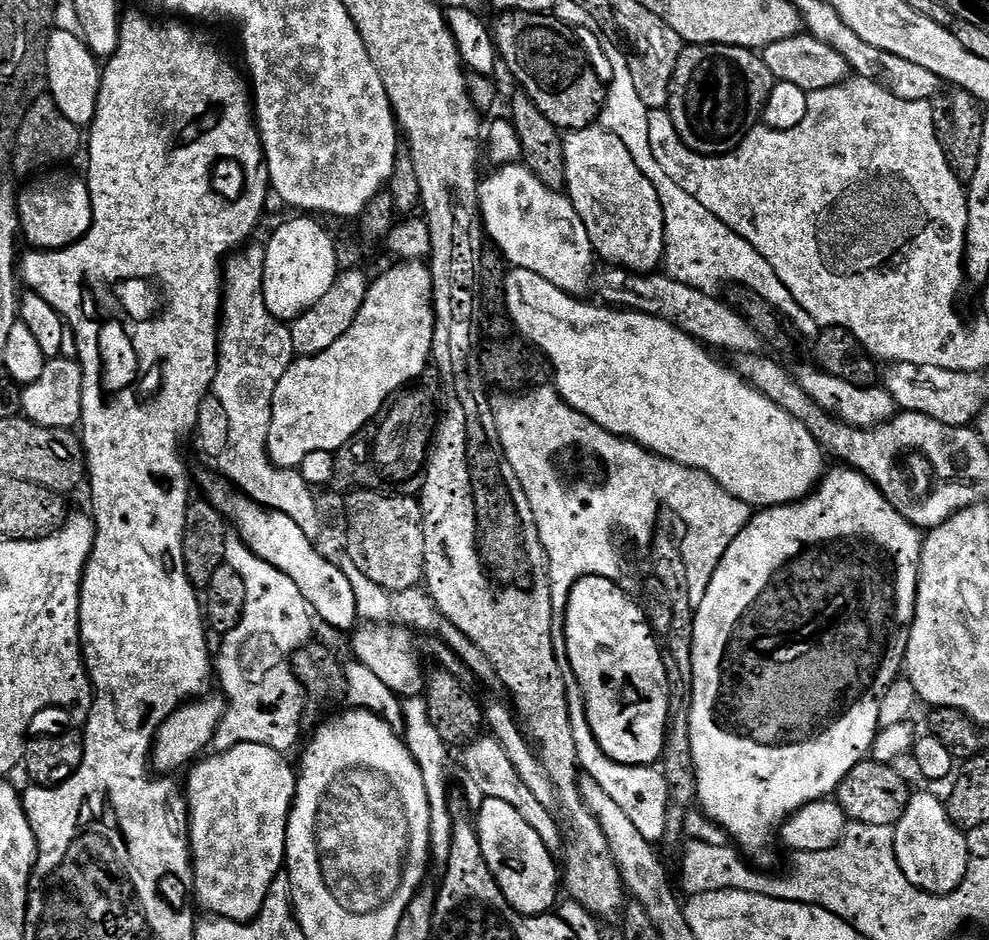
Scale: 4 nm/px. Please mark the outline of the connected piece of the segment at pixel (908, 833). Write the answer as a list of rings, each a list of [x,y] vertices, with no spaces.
[[[928,792],[909,795],[902,818],[894,825],[896,833],[896,857],[902,874],[915,888],[931,896],[948,896],[962,882],[968,869],[969,838],[951,824],[945,801]]]

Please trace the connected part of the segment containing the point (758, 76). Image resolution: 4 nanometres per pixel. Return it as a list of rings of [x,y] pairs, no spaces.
[[[689,44],[681,47],[680,57],[668,91],[668,117],[681,142],[699,156],[725,156],[735,150],[764,115],[774,81],[763,55],[750,48],[735,48],[725,44]]]

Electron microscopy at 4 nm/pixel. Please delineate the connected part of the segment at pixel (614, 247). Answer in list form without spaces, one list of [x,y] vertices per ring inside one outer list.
[[[593,126],[569,131],[563,141],[564,188],[590,234],[593,253],[613,268],[655,273],[664,259],[664,211],[654,186],[622,146],[622,138]]]

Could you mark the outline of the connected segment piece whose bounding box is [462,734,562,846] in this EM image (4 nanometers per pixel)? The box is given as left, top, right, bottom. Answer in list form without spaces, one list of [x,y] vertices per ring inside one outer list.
[[[484,734],[473,739],[464,747],[466,748],[462,754],[465,770],[463,773],[465,777],[475,782],[485,799],[507,802],[508,805],[514,806],[514,810],[518,810],[518,814],[522,814],[522,819],[533,828],[534,834],[538,834],[542,838],[544,844],[556,846],[559,840],[561,843],[562,828],[560,832],[555,818],[552,817],[553,809],[542,806],[542,802],[538,802],[538,798],[534,798],[533,792],[526,787],[526,782],[522,782],[522,778],[518,778],[518,770],[514,770],[514,764],[510,762],[510,758],[506,758],[506,752],[502,750],[502,746],[495,737]]]

